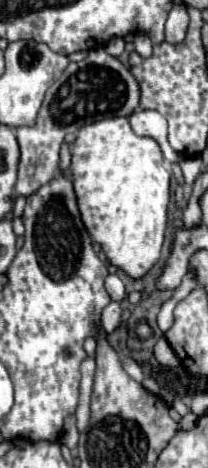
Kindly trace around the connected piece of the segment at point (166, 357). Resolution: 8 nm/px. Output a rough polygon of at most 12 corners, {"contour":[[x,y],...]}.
{"contour":[[166,338],[154,344],[158,364],[168,368],[180,366],[178,356]]}

